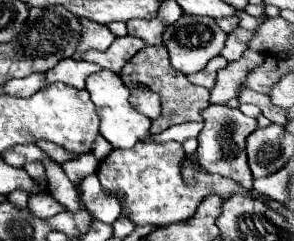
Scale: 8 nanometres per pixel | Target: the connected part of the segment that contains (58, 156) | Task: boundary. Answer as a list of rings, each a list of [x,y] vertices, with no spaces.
[[[44,140],[36,142],[36,145],[40,147],[52,160],[59,164],[63,164],[67,161],[76,159],[76,156],[63,149],[62,147]]]

